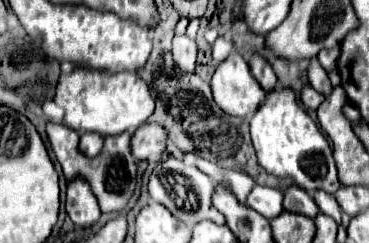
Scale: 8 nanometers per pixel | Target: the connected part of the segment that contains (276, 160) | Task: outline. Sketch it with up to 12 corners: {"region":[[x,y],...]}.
{"region":[[291,90],[251,118],[257,162],[305,192],[341,186],[327,138]]}

